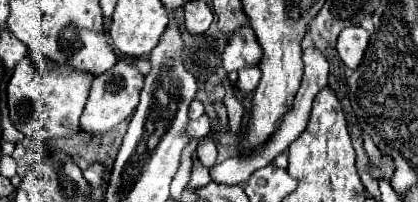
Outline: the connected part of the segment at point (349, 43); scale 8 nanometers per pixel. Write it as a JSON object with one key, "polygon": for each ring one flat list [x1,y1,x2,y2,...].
{"polygon":[[349,27,349,29,341,31,341,35,337,39,337,51,339,51,341,61,349,69,359,67,359,63,361,63,361,59,365,55,369,37,371,37,371,33,367,29,363,29,363,27]]}

